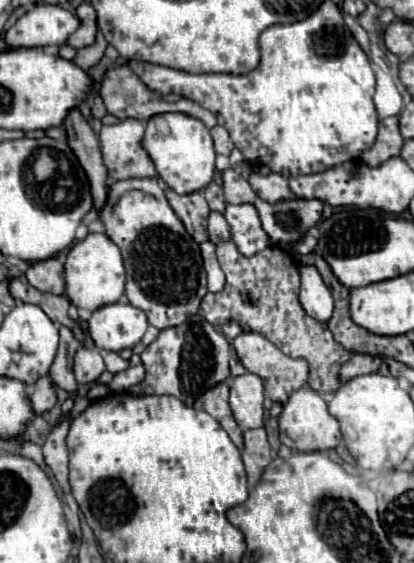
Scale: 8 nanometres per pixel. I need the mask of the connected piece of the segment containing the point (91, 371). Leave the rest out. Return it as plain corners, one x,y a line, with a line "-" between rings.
79,348
75,354
75,378
79,384
89,384
95,382
101,372
105,370
103,358
97,350
89,350
89,348

